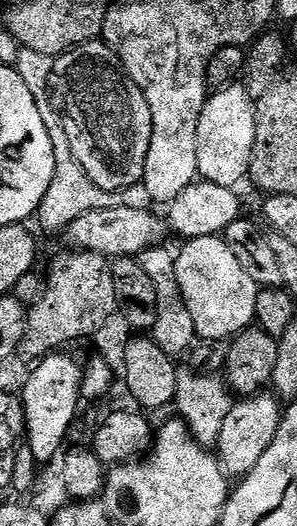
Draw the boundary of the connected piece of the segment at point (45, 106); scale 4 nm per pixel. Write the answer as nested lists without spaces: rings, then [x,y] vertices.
[[[19,50],[16,70],[20,81],[28,85],[28,93],[36,101],[36,109],[40,109],[40,117],[44,121],[44,129],[48,129],[48,137],[52,137],[52,153],[56,153],[56,173],[52,177],[52,185],[48,185],[48,193],[38,207],[36,223],[46,231],[65,232],[84,213],[96,213],[96,209],[140,209],[149,211],[155,206],[154,198],[144,186],[129,187],[121,193],[111,193],[100,189],[84,173],[84,169],[76,161],[70,148],[68,133],[63,116],[56,110],[52,98],[52,80],[54,78],[54,59],[35,51]]]

